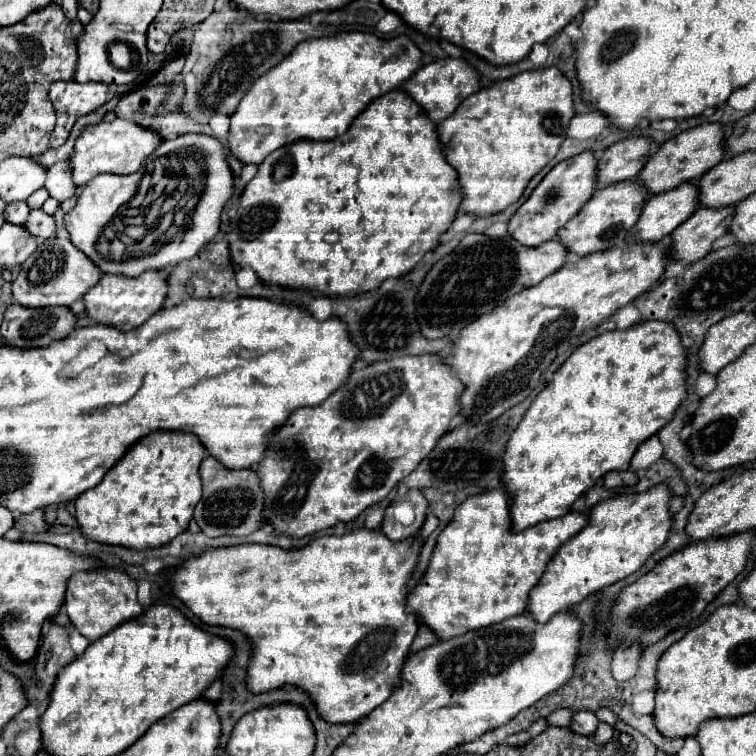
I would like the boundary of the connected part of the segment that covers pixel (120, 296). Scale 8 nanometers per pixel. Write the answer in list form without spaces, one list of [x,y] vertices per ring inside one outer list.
[[[147,270],[135,278],[123,274],[103,274],[103,278],[83,296],[83,302],[87,306],[89,318],[97,320],[99,324],[109,324],[119,330],[133,330],[163,308],[167,290],[169,280],[157,270]]]

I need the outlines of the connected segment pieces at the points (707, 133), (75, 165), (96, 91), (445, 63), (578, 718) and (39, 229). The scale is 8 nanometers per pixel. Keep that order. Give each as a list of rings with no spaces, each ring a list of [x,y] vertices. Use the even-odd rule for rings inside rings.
[[[705,122],[701,126],[689,128],[677,136],[673,136],[671,140],[667,140],[645,164],[645,168],[641,170],[639,178],[645,184],[645,188],[653,194],[677,188],[683,182],[701,178],[705,172],[709,172],[713,166],[717,166],[717,162],[721,162],[725,158],[725,134],[723,134],[723,126],[719,122]]]
[[[115,118],[113,122],[99,122],[95,126],[87,126],[83,134],[75,142],[75,152],[71,156],[71,168],[73,168],[73,182],[77,186],[85,186],[89,180],[93,180],[97,174],[111,172],[111,174],[133,174],[141,168],[145,158],[161,146],[165,138],[157,134],[151,128],[143,128],[135,122],[125,122],[123,118]]]
[[[53,82],[49,100],[57,114],[57,126],[51,134],[51,148],[61,146],[75,126],[79,116],[91,114],[107,102],[107,86],[97,82]]]
[[[441,58],[431,64],[425,64],[417,70],[405,84],[403,90],[427,112],[427,116],[433,122],[445,120],[453,110],[471,94],[475,94],[481,88],[481,74],[463,58]]]
[[[579,710],[571,720],[571,730],[577,734],[593,734],[597,730],[597,716],[593,710]]]
[[[41,208],[33,210],[25,222],[25,228],[33,234],[33,236],[39,236],[43,240],[47,238],[53,238],[55,236],[55,216],[51,214],[45,214]]]

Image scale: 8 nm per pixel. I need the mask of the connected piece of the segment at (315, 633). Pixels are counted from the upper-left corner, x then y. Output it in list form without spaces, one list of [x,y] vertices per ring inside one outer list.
[[[359,528],[353,532],[347,532],[343,536],[321,536],[309,542],[303,548],[291,548],[283,550],[279,546],[263,546],[263,544],[239,544],[239,546],[229,546],[229,548],[215,548],[207,550],[203,554],[191,556],[189,560],[183,562],[181,568],[171,578],[173,594],[181,598],[195,616],[199,616],[205,624],[211,626],[231,626],[241,632],[245,632],[253,640],[253,656],[249,662],[249,674],[247,674],[247,686],[253,694],[267,692],[273,688],[281,686],[299,686],[305,692],[311,694],[313,702],[317,704],[319,714],[331,722],[331,724],[347,724],[347,722],[359,722],[367,714],[371,714],[379,704],[383,704],[389,698],[389,692],[399,686],[399,674],[403,670],[405,658],[409,654],[409,648],[417,636],[419,630],[419,618],[413,612],[407,612],[407,596],[411,592],[409,582],[413,578],[413,572],[419,564],[419,554],[423,550],[423,542],[417,542],[417,538],[393,542],[385,538],[381,530],[369,530],[369,528]]]

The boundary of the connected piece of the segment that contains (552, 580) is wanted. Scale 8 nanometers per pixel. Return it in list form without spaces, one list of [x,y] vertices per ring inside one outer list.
[[[661,482],[661,484],[657,484],[657,486],[653,486],[653,488],[649,488],[645,492],[637,492],[637,494],[631,494],[631,496],[617,494],[617,496],[613,496],[609,500],[599,502],[591,510],[589,524],[577,536],[573,536],[569,542],[565,542],[557,550],[553,560],[549,562],[543,578],[539,580],[539,584],[529,594],[527,612],[531,612],[533,618],[543,624],[553,614],[569,610],[571,606],[579,604],[589,594],[599,592],[601,588],[611,586],[611,584],[627,578],[629,574],[637,572],[645,564],[645,560],[667,542],[667,538],[671,534],[671,526],[673,526],[673,512],[669,510],[671,498],[673,498],[673,494],[671,494],[669,486],[665,482]]]

